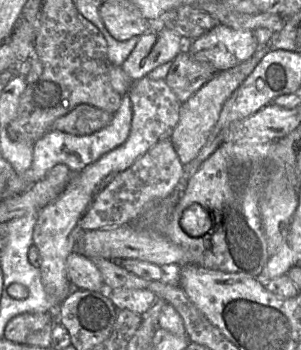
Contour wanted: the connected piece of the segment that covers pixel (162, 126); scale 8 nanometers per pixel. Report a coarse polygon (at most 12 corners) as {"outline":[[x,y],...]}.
{"outline":[[165,79],[133,81],[122,145],[80,172],[39,211],[33,245],[59,307],[67,257],[95,196],[170,139],[182,103]]}

